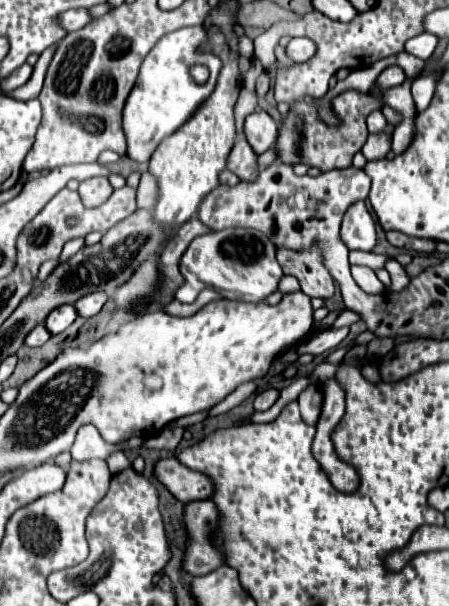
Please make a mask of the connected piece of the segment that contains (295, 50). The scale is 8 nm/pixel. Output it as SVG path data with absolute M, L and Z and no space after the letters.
M292 39L288 43L286 51L296 63L302 63L302 61L308 61L316 55L316 43L310 39Z

